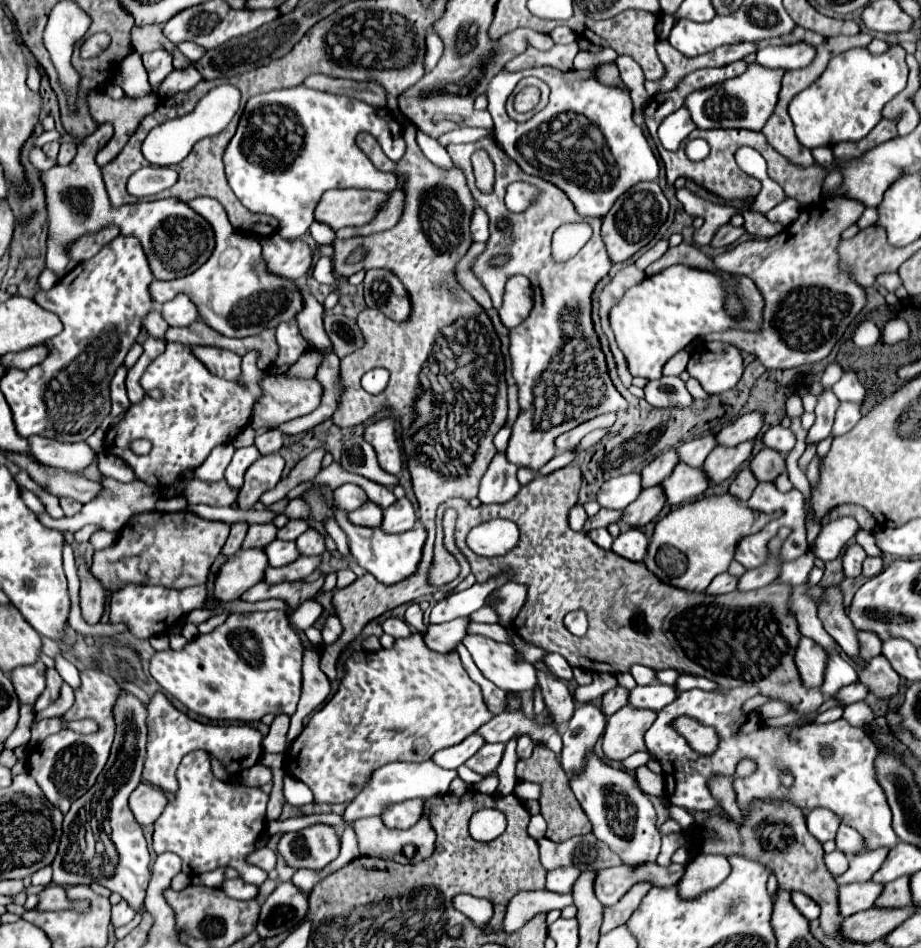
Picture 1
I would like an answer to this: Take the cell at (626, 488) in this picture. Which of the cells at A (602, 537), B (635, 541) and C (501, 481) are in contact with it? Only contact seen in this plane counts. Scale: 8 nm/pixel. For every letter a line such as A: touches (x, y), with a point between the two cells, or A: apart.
A: apart
B: apart
C: apart

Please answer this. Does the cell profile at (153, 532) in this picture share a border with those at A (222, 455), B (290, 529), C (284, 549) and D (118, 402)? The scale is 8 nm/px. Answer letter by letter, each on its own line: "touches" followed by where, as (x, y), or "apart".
A: apart
B: apart
C: apart
D: apart

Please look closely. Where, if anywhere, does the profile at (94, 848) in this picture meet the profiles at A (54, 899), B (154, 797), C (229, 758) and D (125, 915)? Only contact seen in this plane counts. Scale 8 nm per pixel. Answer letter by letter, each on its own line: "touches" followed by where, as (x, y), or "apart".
A: touches (58, 884)
B: touches (130, 807)
C: touches (146, 742)
D: touches (129, 905)

